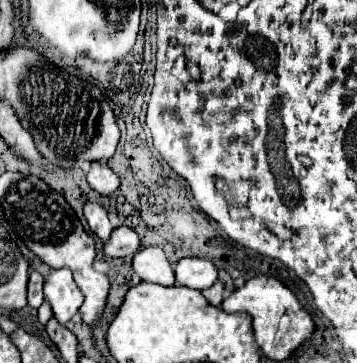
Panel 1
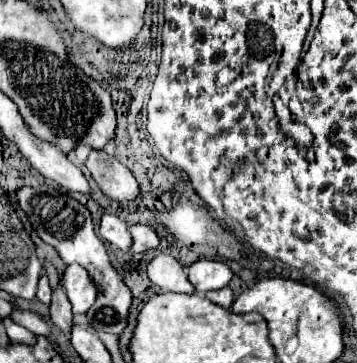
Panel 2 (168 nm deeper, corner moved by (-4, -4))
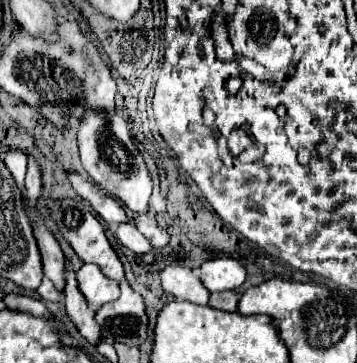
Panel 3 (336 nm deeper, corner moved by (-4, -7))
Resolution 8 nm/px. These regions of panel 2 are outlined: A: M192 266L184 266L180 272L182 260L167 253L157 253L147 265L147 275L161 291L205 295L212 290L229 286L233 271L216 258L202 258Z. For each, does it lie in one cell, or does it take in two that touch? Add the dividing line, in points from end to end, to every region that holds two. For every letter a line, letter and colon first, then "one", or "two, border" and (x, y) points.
A: two, border (186, 266), (187, 279), (196, 292)

